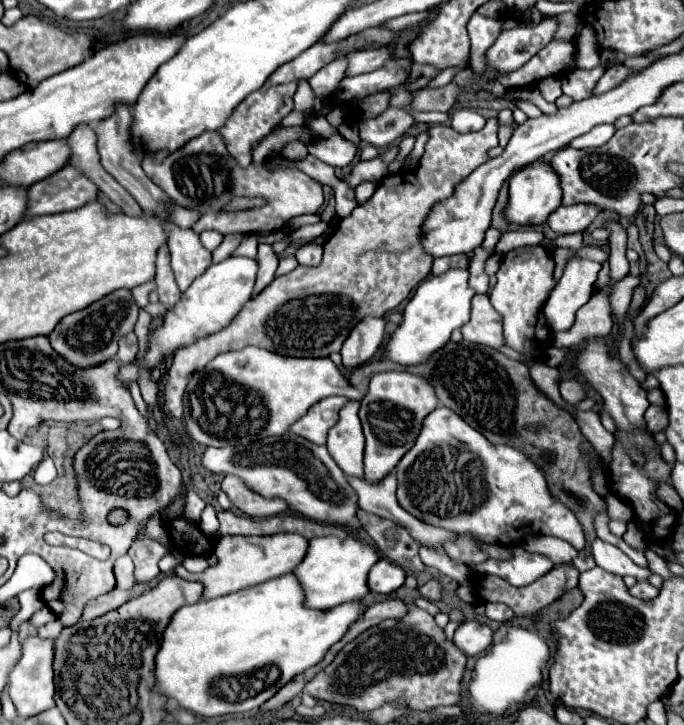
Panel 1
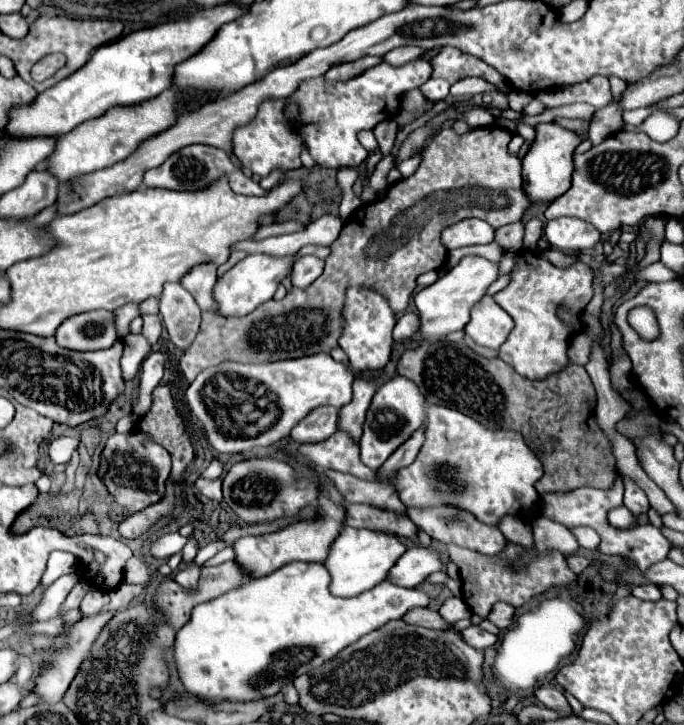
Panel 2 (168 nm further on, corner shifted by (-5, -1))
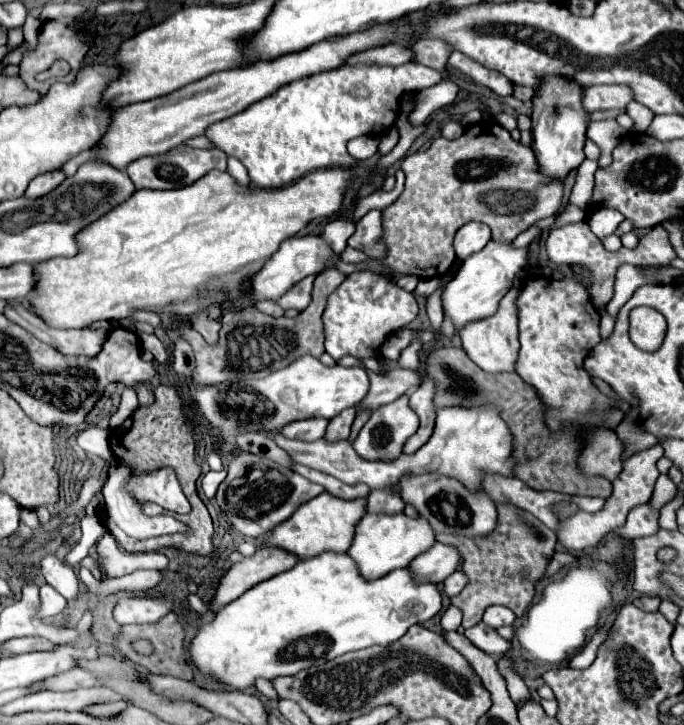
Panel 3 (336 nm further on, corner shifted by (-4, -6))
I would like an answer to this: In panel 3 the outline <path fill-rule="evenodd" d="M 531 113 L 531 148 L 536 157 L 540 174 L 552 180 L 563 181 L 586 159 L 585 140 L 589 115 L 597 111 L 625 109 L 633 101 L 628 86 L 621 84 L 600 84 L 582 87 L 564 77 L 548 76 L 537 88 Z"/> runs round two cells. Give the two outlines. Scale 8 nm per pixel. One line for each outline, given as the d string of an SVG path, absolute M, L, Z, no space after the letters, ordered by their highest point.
M548 76L537 88L536 96L532 99L531 148L534 151L540 174L552 180L563 181L586 159L583 148L587 140L587 128L590 121L588 112L581 104L582 89L582 86L570 79Z
M600 84L583 87L581 104L588 115L597 111L625 109L633 101L628 86L621 84Z

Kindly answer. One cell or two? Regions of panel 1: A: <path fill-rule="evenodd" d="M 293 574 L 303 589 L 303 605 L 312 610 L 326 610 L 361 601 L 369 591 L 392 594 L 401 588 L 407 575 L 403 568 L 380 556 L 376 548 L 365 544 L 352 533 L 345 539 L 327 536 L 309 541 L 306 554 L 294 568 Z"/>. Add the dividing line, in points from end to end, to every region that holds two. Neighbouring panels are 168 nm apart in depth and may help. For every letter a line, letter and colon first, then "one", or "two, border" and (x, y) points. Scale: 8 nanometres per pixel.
A: two, border (380, 556), (367, 571), (366, 585), (369, 590)

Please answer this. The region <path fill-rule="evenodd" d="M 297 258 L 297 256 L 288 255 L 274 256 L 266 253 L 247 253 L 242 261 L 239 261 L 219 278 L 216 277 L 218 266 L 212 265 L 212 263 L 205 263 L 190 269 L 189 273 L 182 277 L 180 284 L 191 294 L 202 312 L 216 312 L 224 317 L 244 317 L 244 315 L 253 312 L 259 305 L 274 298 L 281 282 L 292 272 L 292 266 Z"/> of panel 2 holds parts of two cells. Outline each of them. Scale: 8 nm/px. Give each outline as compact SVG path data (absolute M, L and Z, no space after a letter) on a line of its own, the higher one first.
M247 253L246 257L217 279L213 288L218 314L224 317L244 317L259 305L270 301L281 282L292 272L297 256L274 256L266 253Z
M212 263L196 265L182 277L180 284L191 294L202 312L217 312L217 302L213 298L213 288L217 282L218 266Z

